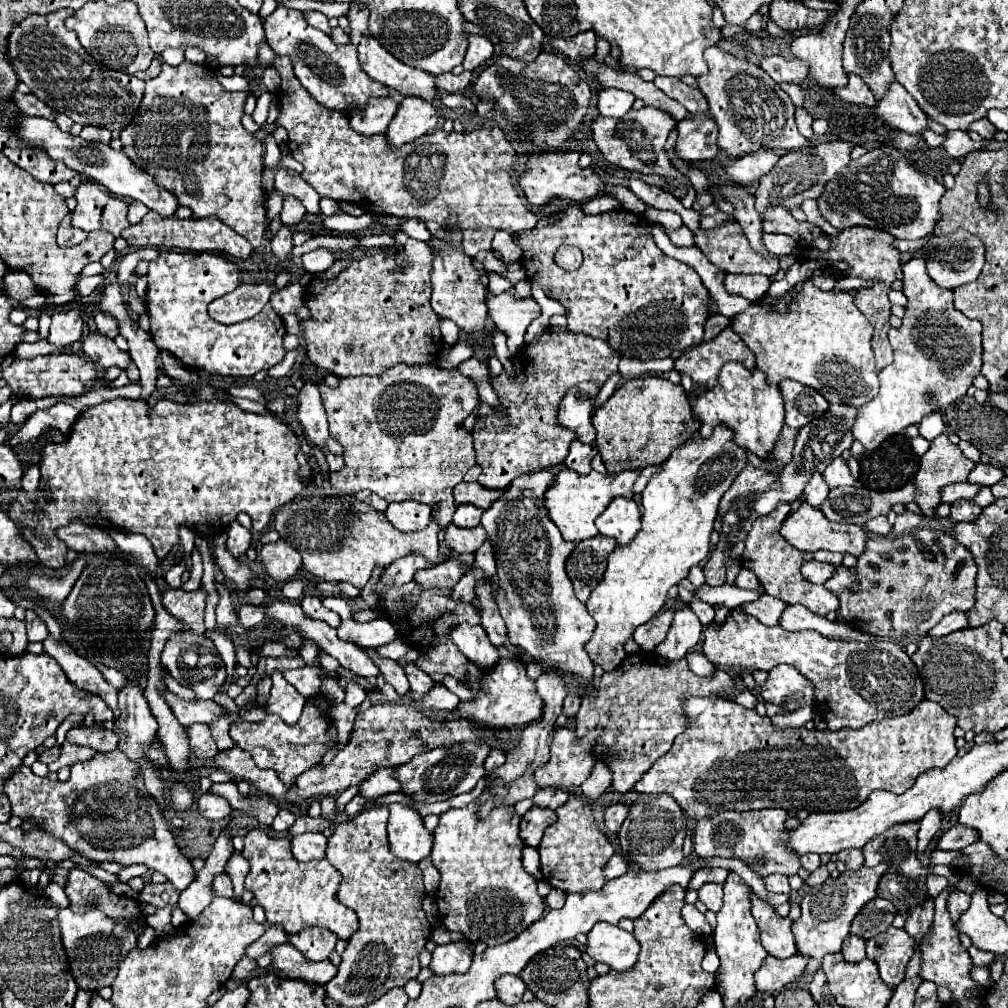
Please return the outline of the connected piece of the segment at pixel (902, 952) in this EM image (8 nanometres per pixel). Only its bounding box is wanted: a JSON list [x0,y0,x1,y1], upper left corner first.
[867,926,913,986]

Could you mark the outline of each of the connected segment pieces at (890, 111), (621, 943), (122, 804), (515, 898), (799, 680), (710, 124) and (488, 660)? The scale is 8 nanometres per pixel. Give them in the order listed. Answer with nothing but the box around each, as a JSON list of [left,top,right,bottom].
[[873,82,927,136],[587,924,641,972],[3,750,197,892],[431,786,545,946],[761,666,815,710],[673,114,717,162],[449,624,499,668]]

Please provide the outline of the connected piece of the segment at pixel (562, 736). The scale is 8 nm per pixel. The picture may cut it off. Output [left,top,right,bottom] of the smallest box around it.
[533,728,601,790]

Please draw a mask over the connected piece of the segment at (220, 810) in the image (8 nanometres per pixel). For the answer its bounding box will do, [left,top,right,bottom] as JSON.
[197,794,231,820]

